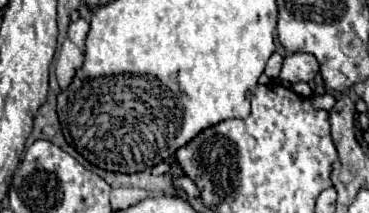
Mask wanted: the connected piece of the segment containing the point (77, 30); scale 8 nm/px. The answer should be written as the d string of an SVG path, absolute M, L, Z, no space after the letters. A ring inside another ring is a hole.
M80 17L76 21L70 23L68 27L68 37L76 43L76 45L82 45L84 43L84 37L86 37L86 31L88 31L88 23Z

